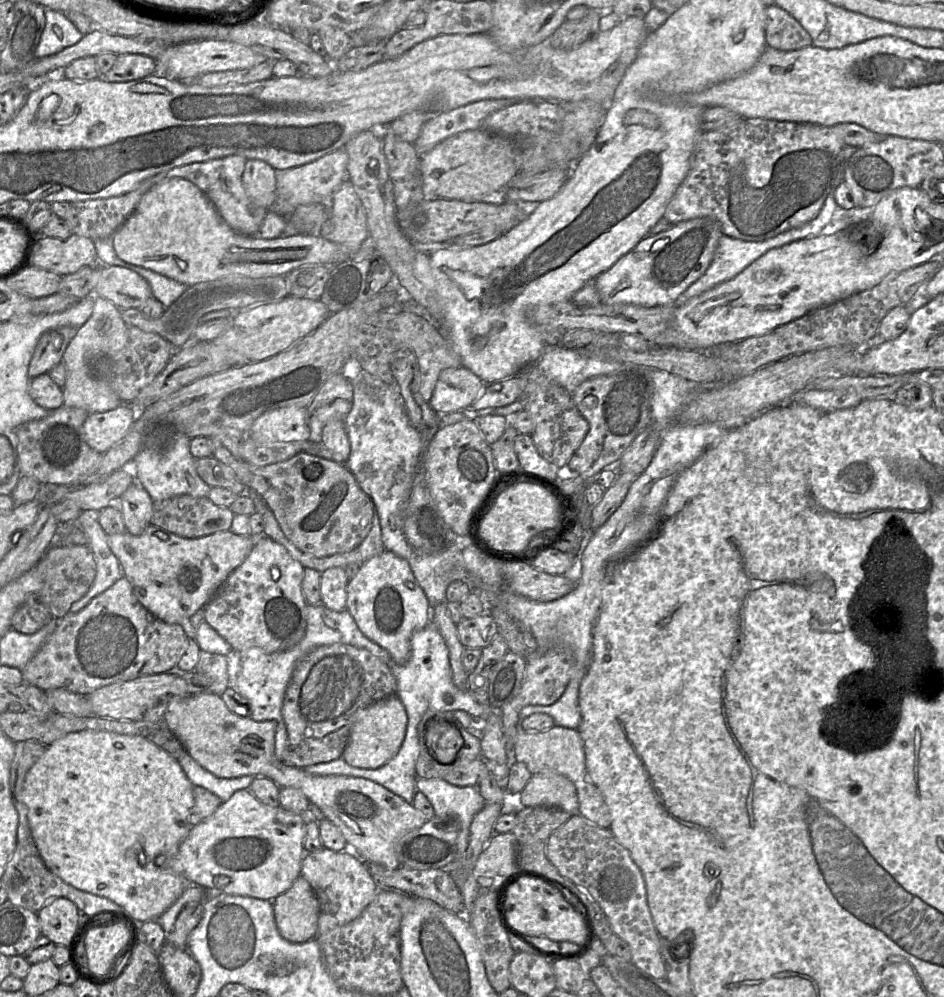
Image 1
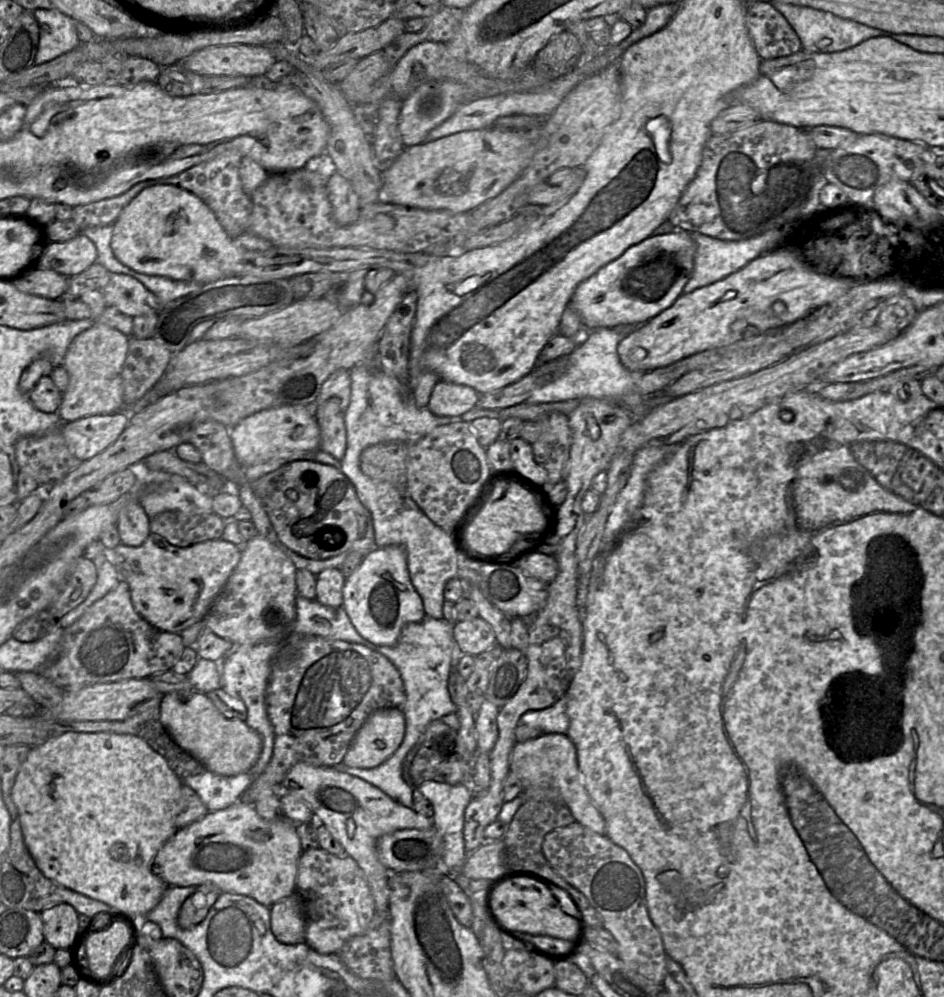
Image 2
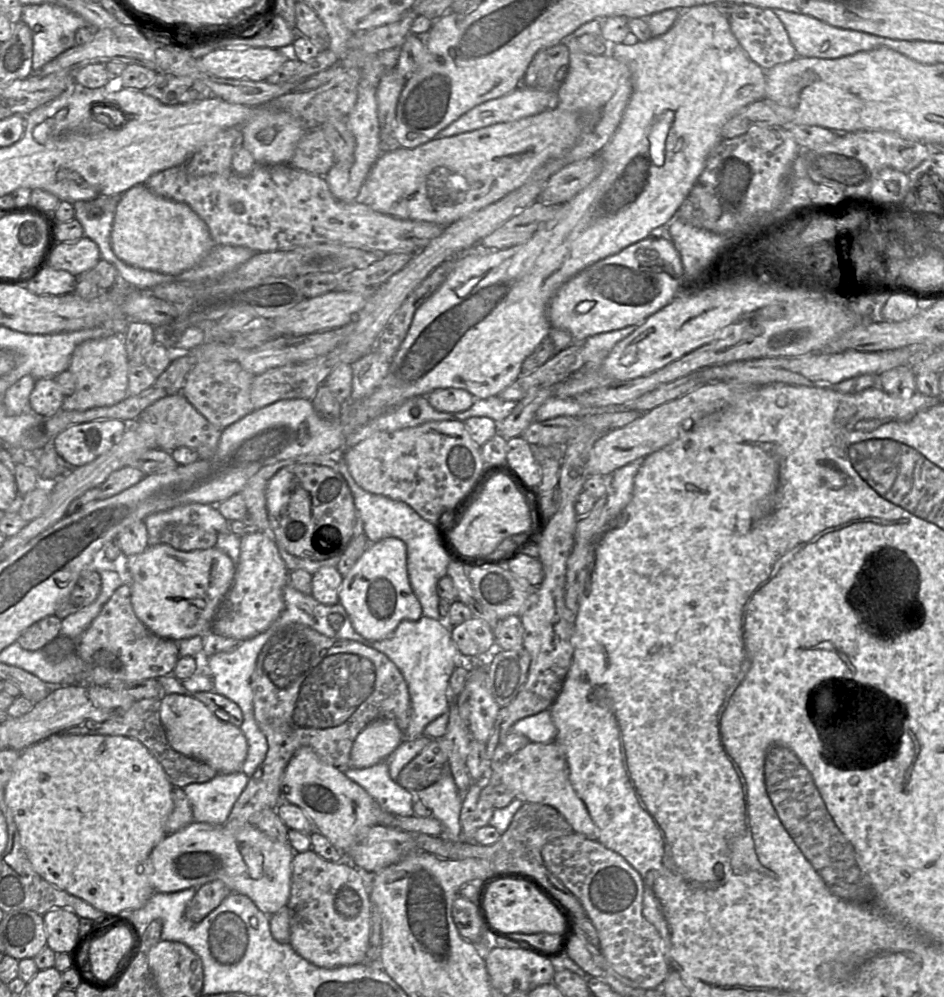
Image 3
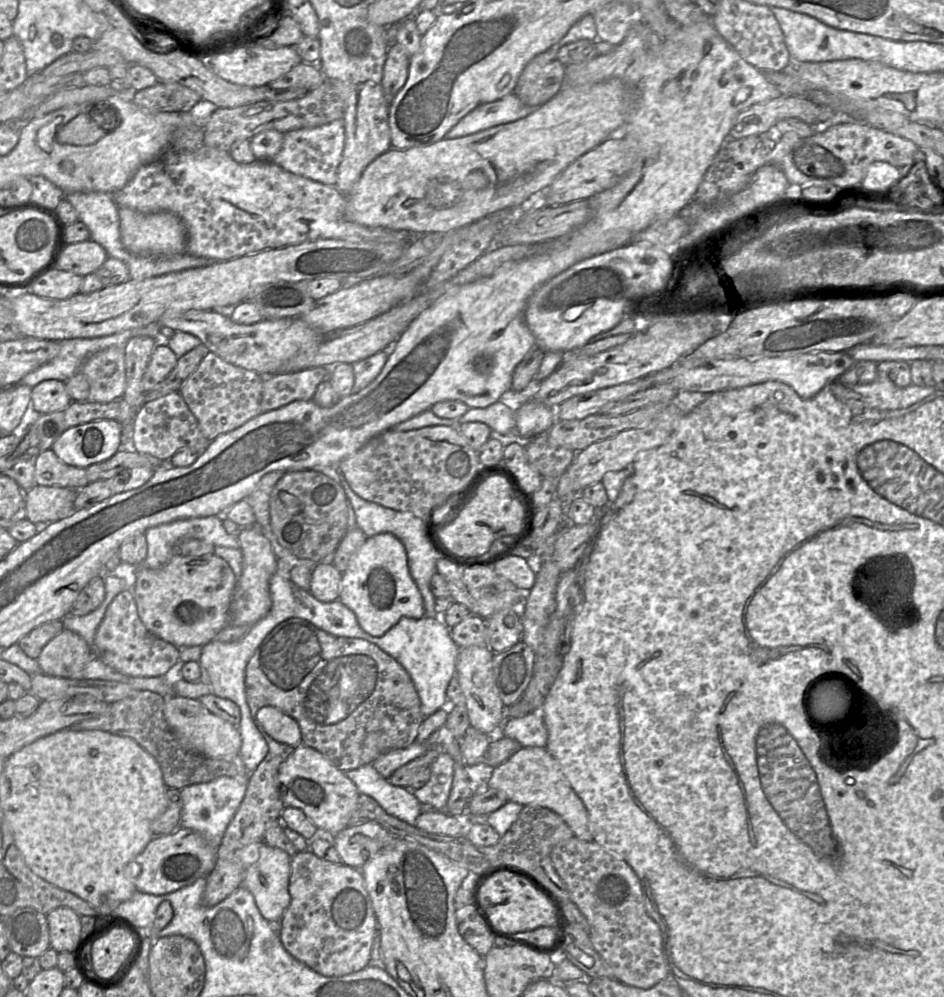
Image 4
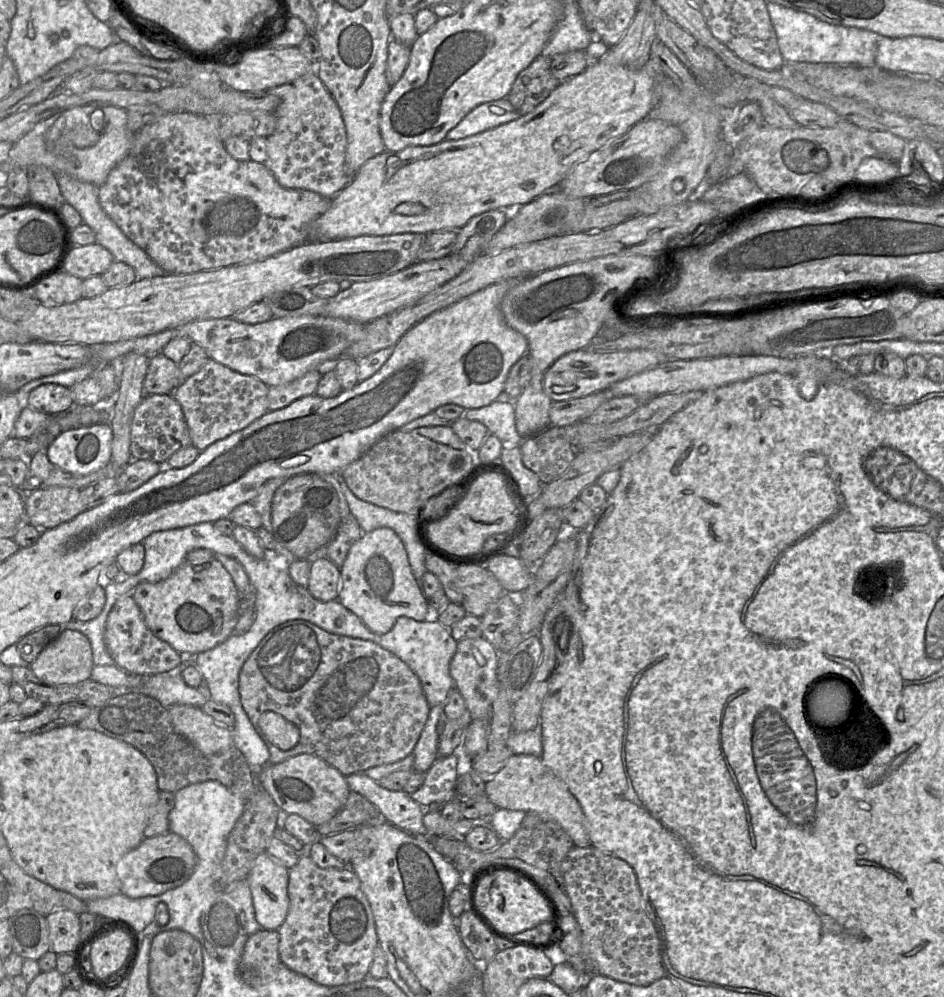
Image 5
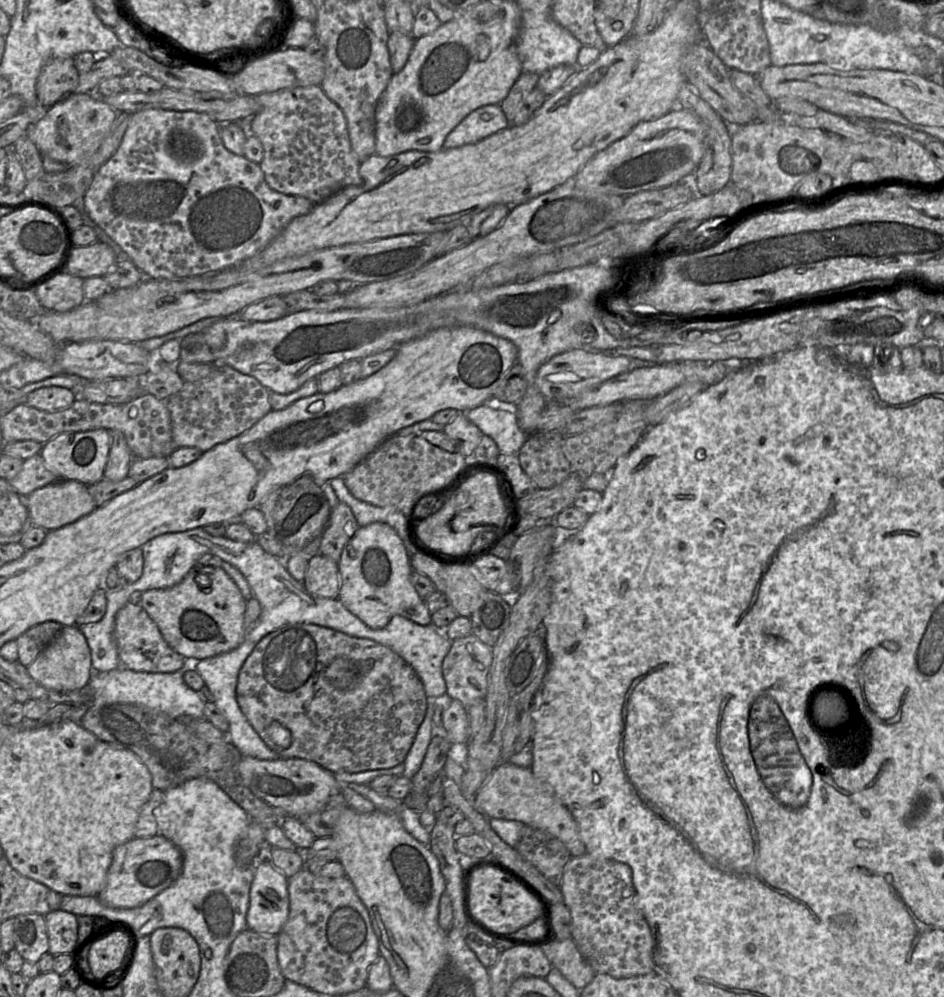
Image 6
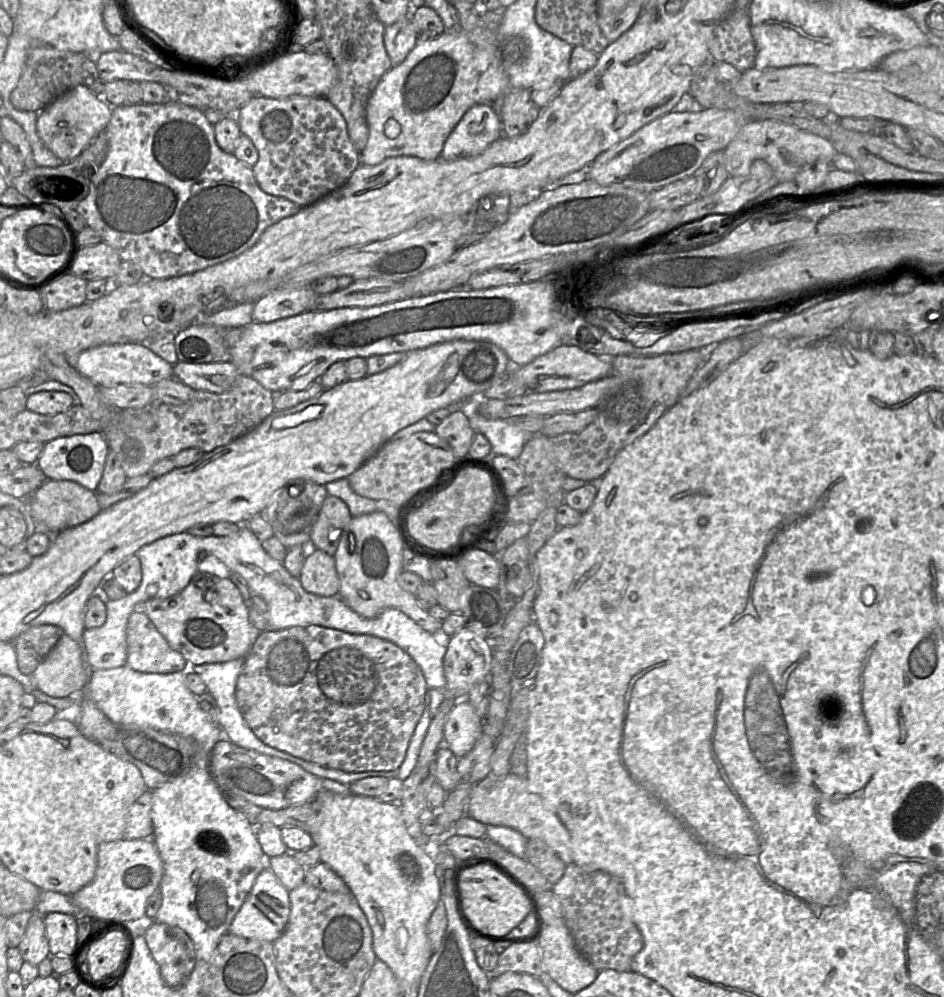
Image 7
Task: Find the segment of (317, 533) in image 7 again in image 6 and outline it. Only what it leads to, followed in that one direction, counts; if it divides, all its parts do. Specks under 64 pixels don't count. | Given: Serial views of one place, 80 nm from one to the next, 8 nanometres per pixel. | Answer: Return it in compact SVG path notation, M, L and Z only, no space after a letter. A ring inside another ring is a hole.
M339 502L333 508L327 525L320 536L319 553L338 563L343 548L358 528L350 508Z

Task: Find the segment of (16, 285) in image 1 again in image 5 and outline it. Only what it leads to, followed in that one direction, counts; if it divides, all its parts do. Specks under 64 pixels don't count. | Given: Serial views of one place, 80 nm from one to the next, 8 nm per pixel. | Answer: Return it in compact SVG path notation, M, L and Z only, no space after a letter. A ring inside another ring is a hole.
M59 270L43 278L32 292L40 304L54 307L81 299L82 284L80 278Z

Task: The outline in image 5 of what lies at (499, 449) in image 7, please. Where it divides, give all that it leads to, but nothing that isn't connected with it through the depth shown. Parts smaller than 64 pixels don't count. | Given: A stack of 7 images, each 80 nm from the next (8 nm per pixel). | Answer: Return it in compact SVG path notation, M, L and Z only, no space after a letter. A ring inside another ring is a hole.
M493 403L465 411L464 418L483 424L489 434L496 436L503 448L519 447L523 438L518 434L515 425L515 409L512 403Z

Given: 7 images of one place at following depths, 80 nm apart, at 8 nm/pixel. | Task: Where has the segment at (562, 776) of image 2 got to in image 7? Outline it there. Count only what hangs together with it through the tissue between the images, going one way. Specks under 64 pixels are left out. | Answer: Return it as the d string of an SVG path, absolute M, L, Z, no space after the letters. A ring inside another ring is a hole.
M490 772L475 784L470 795L466 815L484 825L504 826L520 832L527 840L543 840L566 864L573 862L570 834L559 817L532 792L526 777L512 773L500 777Z

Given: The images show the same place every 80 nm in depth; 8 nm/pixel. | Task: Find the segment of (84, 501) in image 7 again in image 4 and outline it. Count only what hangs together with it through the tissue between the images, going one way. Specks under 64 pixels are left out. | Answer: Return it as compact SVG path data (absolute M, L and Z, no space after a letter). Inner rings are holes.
M35 485L24 491L26 519L42 527L70 516L79 489Z

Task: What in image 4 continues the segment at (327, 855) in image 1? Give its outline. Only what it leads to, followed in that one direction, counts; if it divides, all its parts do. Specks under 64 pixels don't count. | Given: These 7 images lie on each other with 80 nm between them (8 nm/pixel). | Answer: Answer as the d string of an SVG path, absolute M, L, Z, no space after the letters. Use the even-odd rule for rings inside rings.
M309 849L297 851L291 858L290 867L290 903L278 922L278 935L285 950L296 960L326 977L348 975L370 965L377 921L361 871L342 862L335 864L323 860Z

